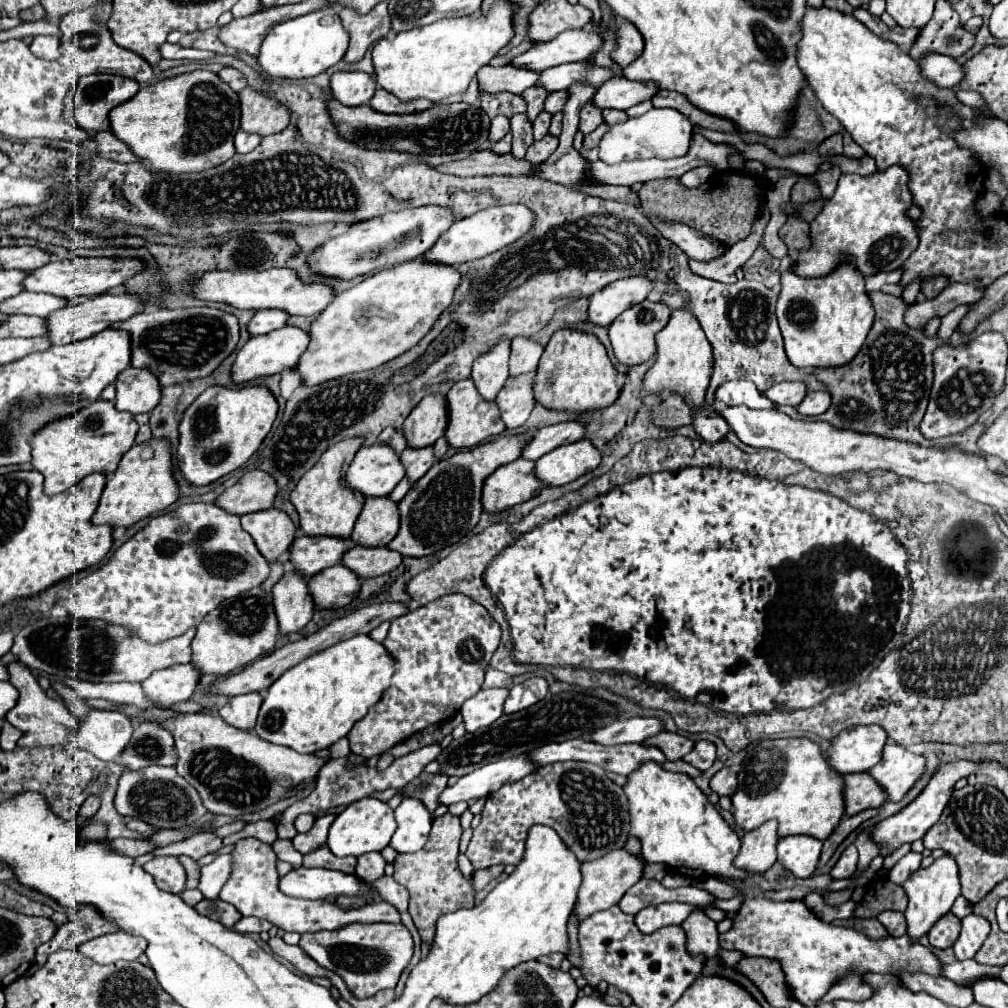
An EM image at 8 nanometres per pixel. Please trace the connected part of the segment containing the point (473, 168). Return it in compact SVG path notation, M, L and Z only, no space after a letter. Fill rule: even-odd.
M491 149L471 153L463 161L443 163L437 169L443 173L459 175L459 177L471 177L471 175L535 175L535 167L527 159L515 159L511 153L497 155Z

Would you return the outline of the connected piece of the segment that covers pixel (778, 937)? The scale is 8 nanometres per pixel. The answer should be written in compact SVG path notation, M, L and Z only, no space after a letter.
M739 887L739 891L745 895L745 903L739 911L739 917L733 919L735 925L731 931L723 933L719 943L721 943L721 949L737 949L741 953L745 953L747 957L755 957L755 955L761 955L761 957L771 957L771 959L779 959L783 969L785 969L785 975L793 987L793 997L797 1001L801 1001L805 1007L813 1005L815 1001L819 1001L827 989L831 985L835 985L837 979L845 977L847 973L867 973L867 971L873 971L873 973L927 973L927 975L933 975L933 977L941 977L941 971L943 971L943 963L941 959L933 953L931 947L925 947L921 943L915 943L909 939L909 935L903 935L903 937L887 937L885 941L871 941L869 937L865 937L863 933L855 931L855 929L849 929L849 927L835 927L835 925L829 925L825 921L821 921L819 917L815 917L803 901L779 901L779 903L773 903L773 901L767 901L763 897L763 889L759 887Z

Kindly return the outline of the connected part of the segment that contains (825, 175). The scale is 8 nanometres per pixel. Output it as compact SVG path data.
M832 165L829 170L819 171L813 175L820 191L823 192L821 193L823 197L830 199L833 196L841 174L842 172L839 167Z

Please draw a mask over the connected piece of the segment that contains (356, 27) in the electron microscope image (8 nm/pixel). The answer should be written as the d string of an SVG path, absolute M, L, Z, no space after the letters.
M387 3L377 5L377 9L373 9L373 13L367 13L365 17L357 17L357 13L349 13L349 9L341 9L339 17L349 33L349 49L343 57L345 63L361 61L369 45L383 39L391 29Z

